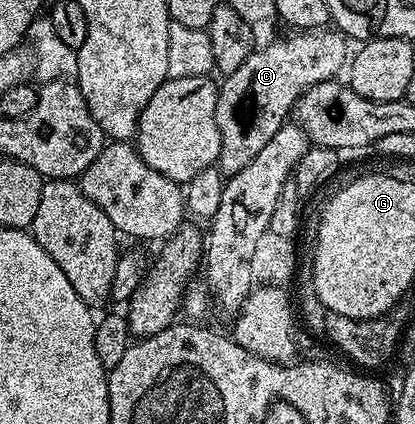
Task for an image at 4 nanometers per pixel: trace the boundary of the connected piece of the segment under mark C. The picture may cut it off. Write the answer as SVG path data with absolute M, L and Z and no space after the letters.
M296 31L293 37L280 37L269 45L253 48L246 63L238 67L238 71L227 74L219 82L216 95L216 122L218 123L218 135L220 136L220 159L218 168L221 174L231 175L242 171L274 135L289 120L290 114L296 106L296 101L308 89L314 87L320 81L330 81L337 76L336 72L345 68L350 57L349 42L339 32L331 31Z

